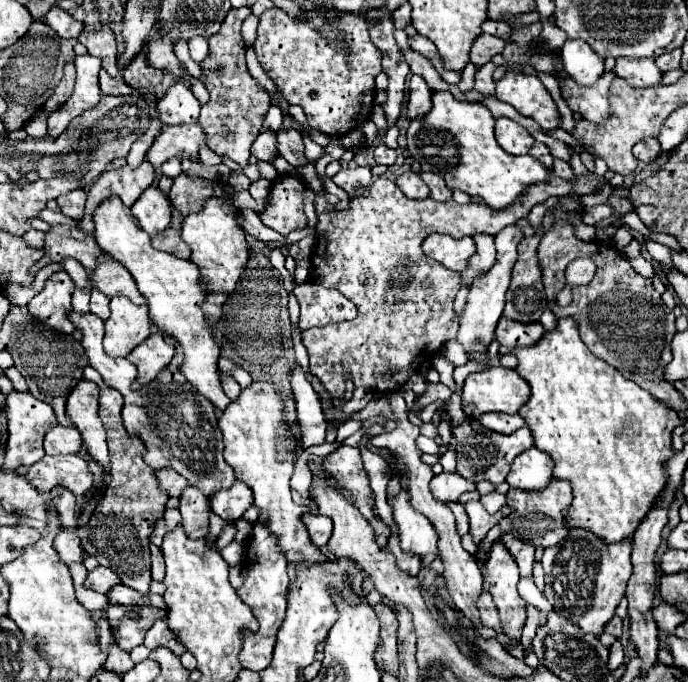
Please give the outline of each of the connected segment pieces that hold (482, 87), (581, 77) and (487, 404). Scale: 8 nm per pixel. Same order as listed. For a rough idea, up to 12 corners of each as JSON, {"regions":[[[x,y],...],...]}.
{"regions":[[[488,62],[475,72],[475,90],[493,94],[493,73],[497,69]],[[583,40],[561,48],[563,70],[581,86],[603,74],[603,58]],[[517,370],[469,374],[463,412],[515,414],[531,390]]]}

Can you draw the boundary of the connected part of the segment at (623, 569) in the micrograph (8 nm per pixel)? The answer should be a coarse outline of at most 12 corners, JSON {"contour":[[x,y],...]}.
{"contour":[[569,530],[541,558],[545,598],[587,634],[615,614],[631,538]]}

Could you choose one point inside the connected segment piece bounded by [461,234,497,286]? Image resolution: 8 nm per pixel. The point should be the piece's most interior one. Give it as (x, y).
(485, 256)

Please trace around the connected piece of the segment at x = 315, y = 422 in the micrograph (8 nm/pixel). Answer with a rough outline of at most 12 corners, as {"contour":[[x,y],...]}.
{"contour":[[295,364],[291,390],[297,402],[301,446],[325,442],[327,420],[305,370]]}

